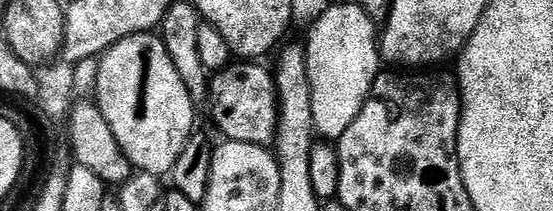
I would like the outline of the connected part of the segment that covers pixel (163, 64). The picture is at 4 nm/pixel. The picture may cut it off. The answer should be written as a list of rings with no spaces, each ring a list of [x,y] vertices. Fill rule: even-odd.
[[[154,32],[129,35],[108,49],[99,61],[99,74],[95,77],[93,92],[100,112],[113,129],[121,151],[132,166],[140,173],[148,173],[160,179],[171,175],[177,159],[181,159],[181,151],[185,151],[191,134],[196,132],[197,105],[192,101],[185,83],[181,83],[181,75],[177,75],[177,67],[173,67],[173,59],[169,59],[169,51],[165,51],[162,36]]]

